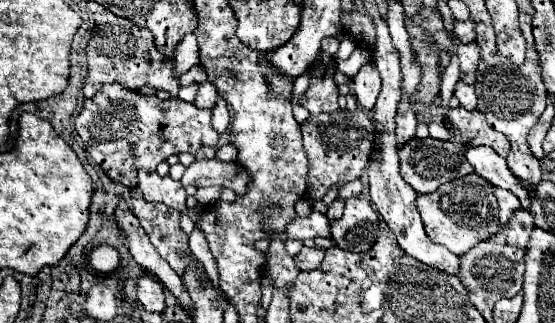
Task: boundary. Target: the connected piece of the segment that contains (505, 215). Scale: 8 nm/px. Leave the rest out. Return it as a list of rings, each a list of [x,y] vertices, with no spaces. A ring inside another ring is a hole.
[[[492,188],[494,190],[494,196],[498,198],[498,204],[500,204],[500,224],[508,224],[514,216],[516,210],[520,210],[520,202],[518,198],[508,192],[508,190],[502,190],[502,188]]]

